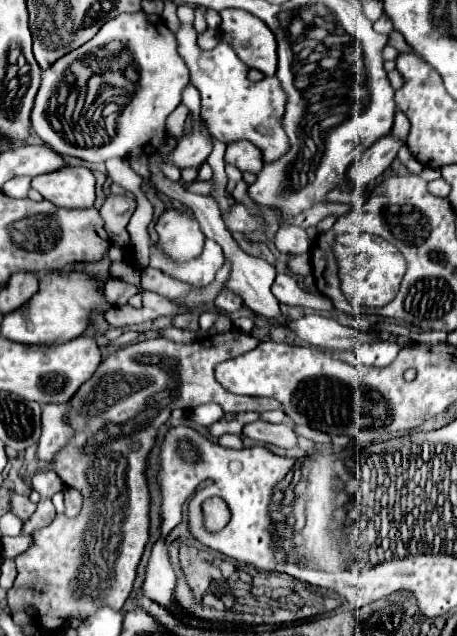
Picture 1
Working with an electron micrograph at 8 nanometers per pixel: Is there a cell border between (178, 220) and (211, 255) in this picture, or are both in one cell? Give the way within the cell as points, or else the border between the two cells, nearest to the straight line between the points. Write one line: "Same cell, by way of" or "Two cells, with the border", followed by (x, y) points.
Two cells, with the border (161, 252), (170, 255), (178, 262), (193, 259), (193, 257), (199, 256), (201, 251), (203, 251), (206, 238)

